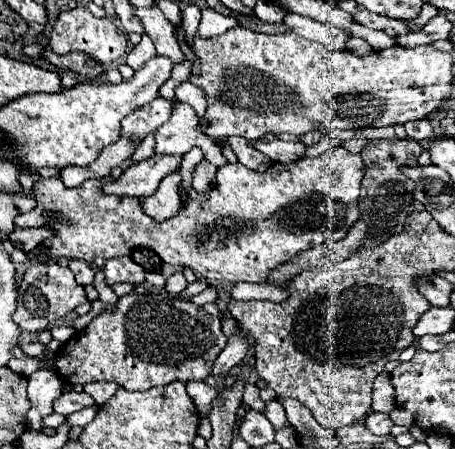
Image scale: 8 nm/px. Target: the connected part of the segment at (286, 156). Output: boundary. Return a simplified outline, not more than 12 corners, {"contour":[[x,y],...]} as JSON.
{"contour":[[282,139],[250,141],[250,145],[278,163],[304,157],[302,143]]}

